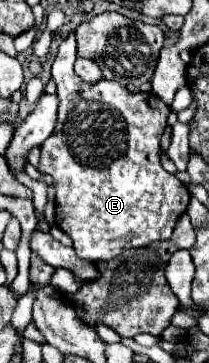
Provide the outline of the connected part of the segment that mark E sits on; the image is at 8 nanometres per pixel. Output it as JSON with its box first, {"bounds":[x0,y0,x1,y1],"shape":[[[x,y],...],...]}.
{"bounds":[40,33,190,261],"shape":[[[70,33],[68,37],[62,39],[56,59],[52,63],[52,79],[56,83],[56,93],[60,99],[60,107],[58,107],[58,121],[56,121],[56,129],[54,135],[50,135],[44,143],[42,143],[42,155],[40,155],[40,171],[50,175],[54,179],[54,187],[56,187],[56,225],[74,241],[74,249],[80,255],[80,259],[86,261],[110,261],[114,257],[118,257],[122,251],[126,249],[138,249],[138,247],[148,247],[154,241],[166,241],[172,235],[172,229],[176,225],[176,221],[180,219],[180,215],[186,211],[188,203],[190,203],[190,193],[186,189],[186,185],[182,185],[174,175],[170,175],[162,165],[160,165],[160,137],[166,129],[166,119],[170,113],[170,107],[166,103],[162,103],[156,95],[152,93],[130,93],[126,87],[118,85],[116,81],[98,81],[94,85],[86,85],[76,73],[74,73],[74,61],[76,61],[76,33]]]}

